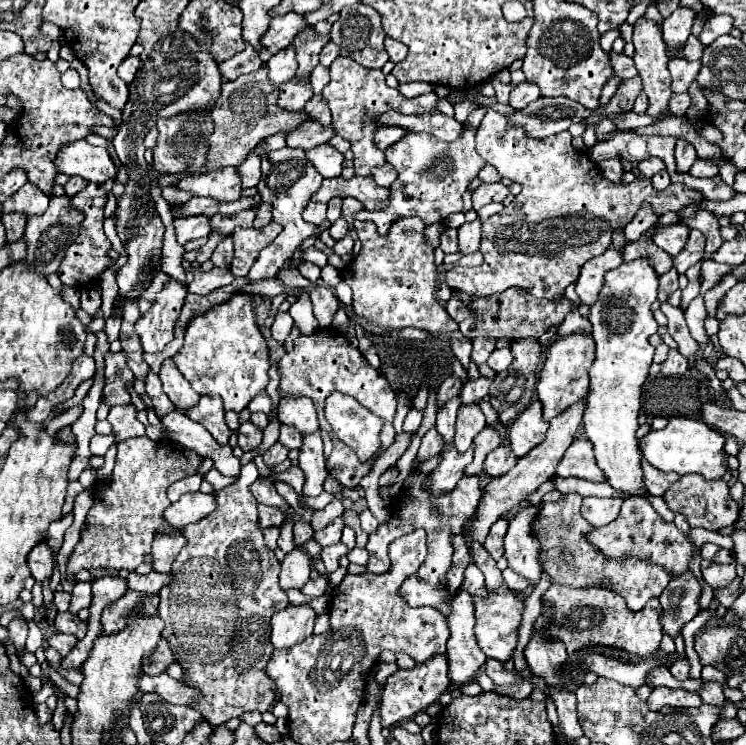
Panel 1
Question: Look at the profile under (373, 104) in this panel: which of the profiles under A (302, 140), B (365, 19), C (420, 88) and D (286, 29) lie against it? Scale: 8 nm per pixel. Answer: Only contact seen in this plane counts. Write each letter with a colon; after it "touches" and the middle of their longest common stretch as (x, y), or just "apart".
A: touches (334, 129)
B: touches (358, 63)
C: touches (414, 97)
D: apart

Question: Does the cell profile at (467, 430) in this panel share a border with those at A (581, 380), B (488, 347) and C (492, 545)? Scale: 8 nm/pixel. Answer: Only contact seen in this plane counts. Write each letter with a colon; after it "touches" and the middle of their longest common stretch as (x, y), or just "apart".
A: apart
B: apart
C: apart

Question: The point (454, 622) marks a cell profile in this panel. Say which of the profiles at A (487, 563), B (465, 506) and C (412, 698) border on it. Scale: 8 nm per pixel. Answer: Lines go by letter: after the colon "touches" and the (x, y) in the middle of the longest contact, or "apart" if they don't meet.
A: touches (474, 629)
B: touches (449, 607)
C: touches (448, 669)

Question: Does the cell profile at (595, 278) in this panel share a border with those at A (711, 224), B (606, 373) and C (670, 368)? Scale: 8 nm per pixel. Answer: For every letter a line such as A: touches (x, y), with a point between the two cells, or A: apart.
A: apart
B: touches (602, 282)
C: apart

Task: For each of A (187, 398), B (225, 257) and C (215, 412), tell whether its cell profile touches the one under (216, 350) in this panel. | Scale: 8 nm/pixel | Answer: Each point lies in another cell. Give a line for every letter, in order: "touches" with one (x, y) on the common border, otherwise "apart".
A: touches (184, 377)
B: apart
C: touches (218, 394)

